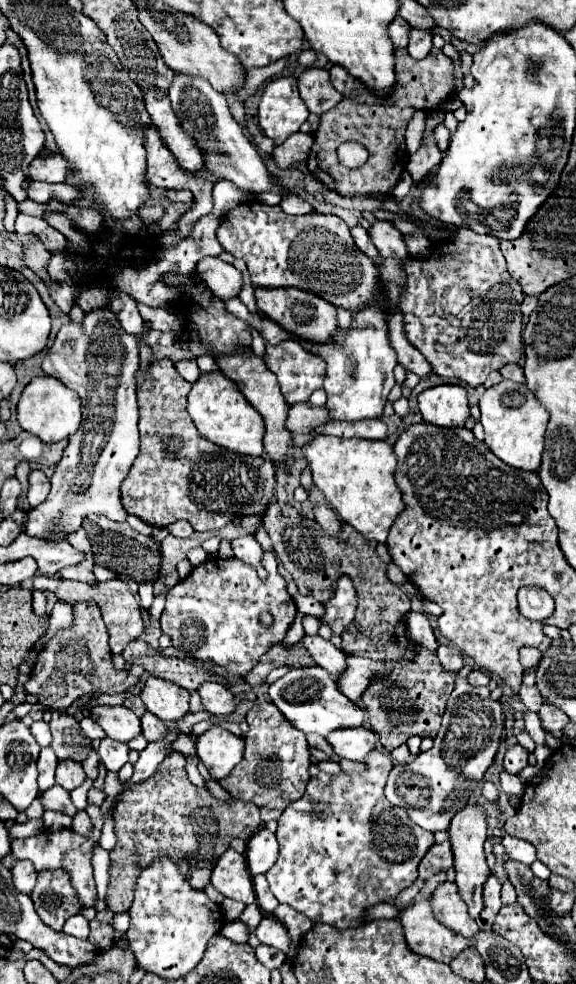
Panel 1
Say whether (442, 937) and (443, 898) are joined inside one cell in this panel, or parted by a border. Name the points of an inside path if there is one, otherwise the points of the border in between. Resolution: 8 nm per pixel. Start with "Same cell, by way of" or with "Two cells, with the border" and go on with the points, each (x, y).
Two cells, with the border (432, 897), (432, 911), (435, 918), (443, 926), (450, 928), (453, 932), (473, 942)

